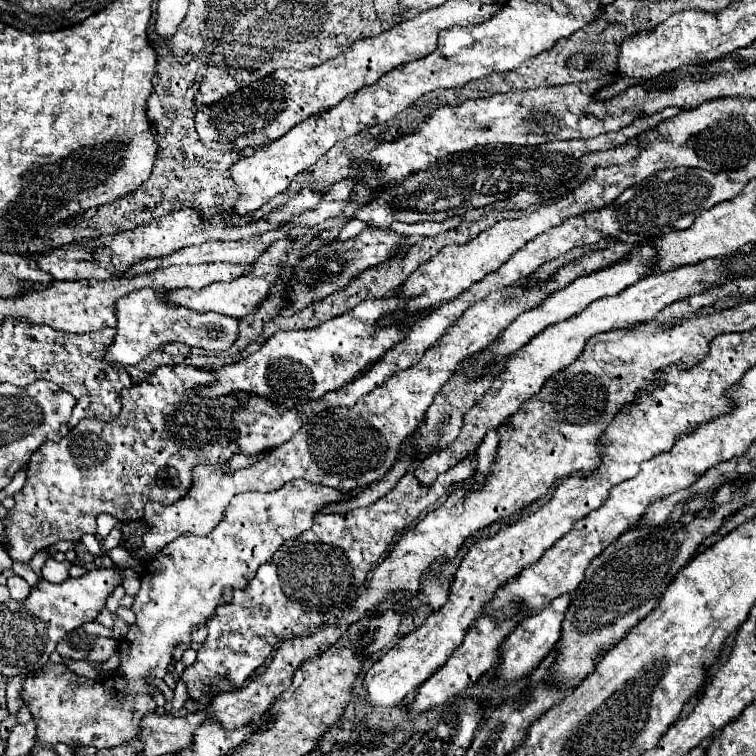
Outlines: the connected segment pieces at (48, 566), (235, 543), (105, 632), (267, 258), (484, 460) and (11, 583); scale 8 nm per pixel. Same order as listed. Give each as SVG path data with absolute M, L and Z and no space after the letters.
M49 557L43 565L43 579L51 583L61 583L65 577L69 577L69 567L71 567L71 561L59 563Z
M297 479L297 481L293 481L293 483L285 483L285 487L281 487L281 489L277 489L277 491L271 491L271 493L255 493L255 491L241 493L241 495L235 495L235 497L231 499L231 503L227 505L227 509L223 511L223 519L217 523L217 527L215 527L209 535L199 537L199 535L193 535L193 533L185 533L185 535L177 537L175 541L171 541L167 547L163 547L163 549L155 555L155 559L143 569L141 589L139 589L139 593L135 595L135 601L133 601L133 605L131 605L131 611L135 613L137 623L129 627L129 633L125 635L125 641L121 641L121 645L119 645L121 665L119 665L119 673L117 673L117 675L107 677L107 679L103 679L103 683L101 683L101 681L77 677L77 675L75 675L73 671L69 671L63 663L59 663L59 665L47 663L41 671L37 671L35 677L27 677L27 679L25 679L25 685L23 685L23 701L29 703L31 715L33 715L33 719L37 719L37 737L35 737L35 741L47 743L47 745L51 745L51 747L55 747L57 743L65 743L65 745L69 745L69 747L87 747L87 745L91 745L91 747L95 747L95 749L109 749L109 747L117 747L117 745L127 743L129 739L133 739L133 737L141 731L141 719L143 719L149 711L155 711L155 709L157 709L157 705L155 705L155 701L153 701L153 697L151 697L153 685L151 685L147 679L149 679L149 677L157 677L157 679L163 679L163 677L165 677L167 667L171 665L171 659L173 659L173 647L175 647L177 643L191 643L191 641L193 641L193 639L191 639L191 631L193 631L195 627L205 625L205 621L209 621L209 619L215 615L215 609L217 609L219 605L229 603L235 589L245 589L245 587L251 583L251 579L255 577L257 569L259 569L263 563L267 563L267 561L271 559L271 555L273 555L287 539L295 539L297 535L301 535L301 533L305 533L307 529L311 529L313 517L317 515L317 511L321 511L321 509L327 507L327 505L341 503L341 501L345 501L345 499L351 499L351 497L353 497L351 491L343 493L343 491L337 491L337 489L331 489L331 487L325 487L325 485L309 483L309 481L305 481L305 479Z
M96 621L93 622L87 622L82 625L83 630L87 634L93 634L93 635L100 635L104 637L111 637L112 636L112 631L110 629L103 627Z
M281 239L277 243L273 243L269 247L269 251L265 251L265 255L261 255L249 269L249 273L237 277L235 281L229 281L229 283L211 283L209 287L203 287L203 289L175 289L169 293L169 299L177 305L183 305L183 307L191 307L193 311L217 311L217 313L223 313L223 315L229 315L229 317L245 317L249 313L253 313L259 303L269 295L269 289L273 287L273 283L279 279L281 275L281 267L285 265L287 261L287 251L291 249L293 245L293 239Z
M495 429L487 431L483 443L477 449L477 473L489 471L489 463L493 463L493 455L497 453L497 433Z
M13 575L11 579L7 579L7 587L9 587L11 599L15 599L15 601L25 601L29 597L29 591L31 591L31 587L27 585L27 581L21 579L21 577L17 577L17 575Z

